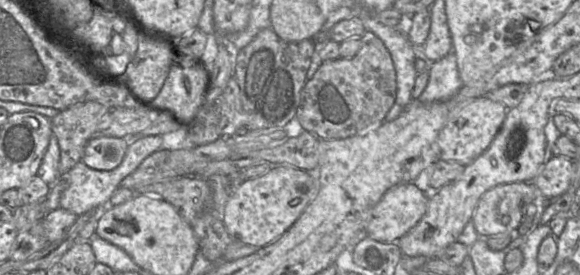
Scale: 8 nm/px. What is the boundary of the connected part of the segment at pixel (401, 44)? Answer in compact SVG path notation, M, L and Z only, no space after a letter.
M362 19L362 22L367 32L372 32L382 40L395 67L396 99L384 119L385 122L389 122L398 118L413 100L412 90L417 77L414 66L415 46L396 27L385 25L376 19Z

